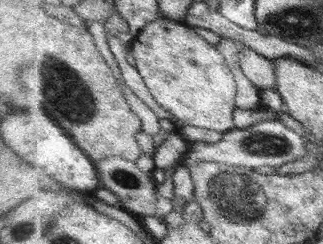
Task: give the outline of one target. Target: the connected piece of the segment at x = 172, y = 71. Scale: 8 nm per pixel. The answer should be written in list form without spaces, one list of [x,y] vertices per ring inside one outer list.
[[[162,17],[135,37],[131,53],[152,95],[178,120],[223,133],[236,128],[236,72],[218,45],[211,45],[193,27]]]

